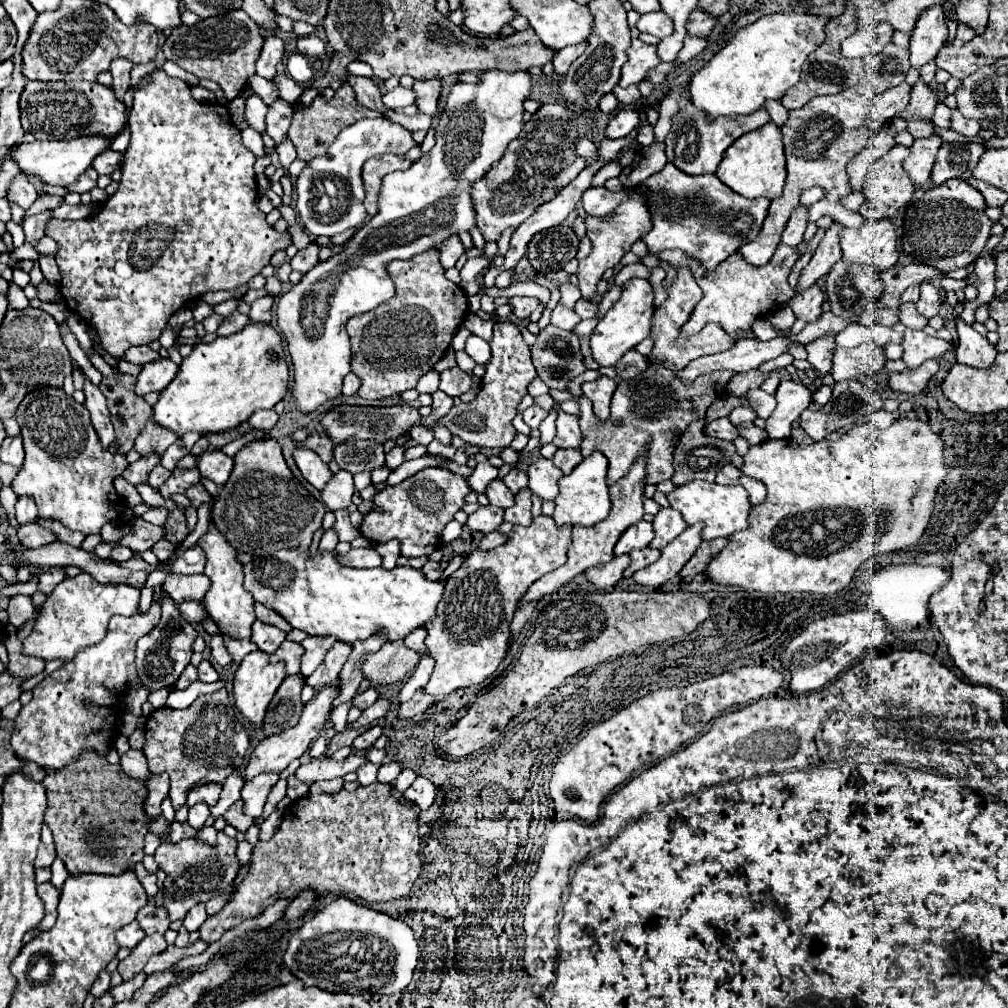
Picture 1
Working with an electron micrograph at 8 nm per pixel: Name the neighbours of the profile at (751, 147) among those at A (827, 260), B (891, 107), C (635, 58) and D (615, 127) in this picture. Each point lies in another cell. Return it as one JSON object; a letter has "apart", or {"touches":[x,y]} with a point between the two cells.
{"A":"apart","B":{"touches":[786,165]},"C":"apart","D":"apart"}

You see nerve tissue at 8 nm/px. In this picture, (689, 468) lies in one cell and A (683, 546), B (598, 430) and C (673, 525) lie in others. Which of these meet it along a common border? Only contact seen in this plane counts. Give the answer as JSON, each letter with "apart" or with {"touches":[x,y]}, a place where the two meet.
{"A":"apart","B":{"touches":[672,462]},"C":"apart"}

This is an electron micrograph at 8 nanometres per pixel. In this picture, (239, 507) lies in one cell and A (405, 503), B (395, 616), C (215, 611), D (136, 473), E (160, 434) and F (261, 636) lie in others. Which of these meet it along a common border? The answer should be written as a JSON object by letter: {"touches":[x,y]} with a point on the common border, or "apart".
{"A":"apart","B":{"touches":[283,549]},"C":{"touches":[225,537]},"D":"apart","E":"apart","F":"apart"}

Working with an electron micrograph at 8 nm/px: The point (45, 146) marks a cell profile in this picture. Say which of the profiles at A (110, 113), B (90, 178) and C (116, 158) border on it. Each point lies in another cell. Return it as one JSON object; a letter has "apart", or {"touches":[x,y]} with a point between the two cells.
{"A":{"touches":[76,136]},"B":{"touches":[79,176]},"C":{"touches":[98,154]}}

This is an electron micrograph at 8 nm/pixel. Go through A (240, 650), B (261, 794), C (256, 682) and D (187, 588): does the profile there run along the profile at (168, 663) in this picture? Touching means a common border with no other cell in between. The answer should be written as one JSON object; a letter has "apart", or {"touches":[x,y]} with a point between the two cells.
{"A":"apart","B":"apart","C":"apart","D":{"touches":[171,597]}}

